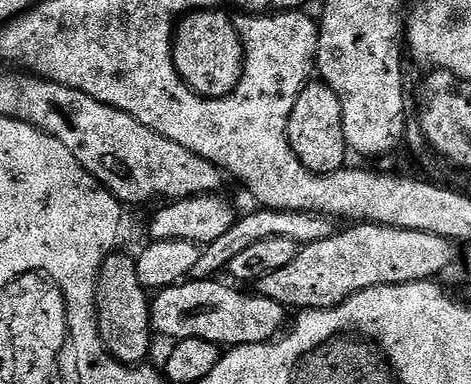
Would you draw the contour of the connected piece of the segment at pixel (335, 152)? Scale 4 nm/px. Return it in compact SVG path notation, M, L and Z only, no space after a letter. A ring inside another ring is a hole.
M325 82L307 83L296 98L296 106L288 122L288 138L296 158L309 172L326 176L329 172L339 172L347 163L348 149L344 138L344 118L342 117L342 99Z

